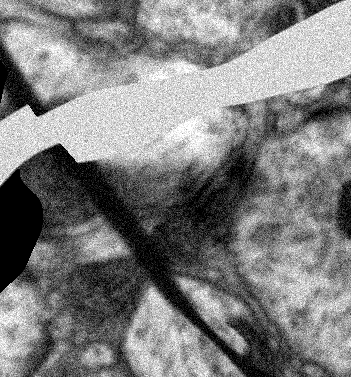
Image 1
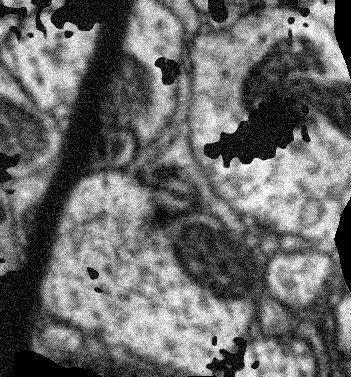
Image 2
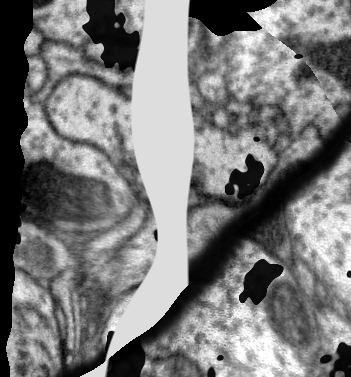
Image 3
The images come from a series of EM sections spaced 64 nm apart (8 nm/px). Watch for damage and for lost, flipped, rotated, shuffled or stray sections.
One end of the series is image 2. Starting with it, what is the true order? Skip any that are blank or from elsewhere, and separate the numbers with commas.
2, 1, 3

